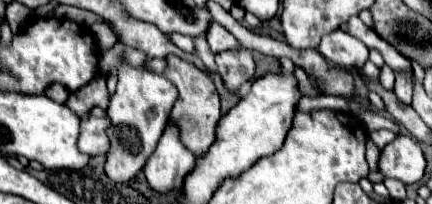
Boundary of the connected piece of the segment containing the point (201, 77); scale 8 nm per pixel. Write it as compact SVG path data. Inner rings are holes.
M168 56L168 68L164 72L164 76L178 88L178 100L172 108L170 118L174 118L174 122L178 122L180 126L180 138L184 142L184 146L188 146L194 156L204 154L210 144L214 142L214 128L220 120L220 96L216 92L214 82L210 80L210 76L198 68L194 68L190 62L184 62L178 56Z

